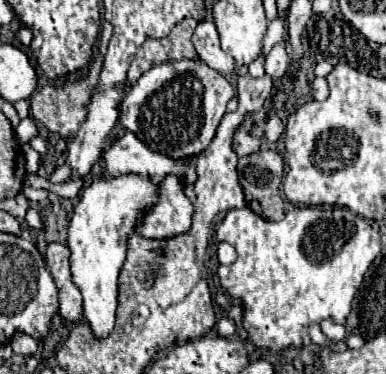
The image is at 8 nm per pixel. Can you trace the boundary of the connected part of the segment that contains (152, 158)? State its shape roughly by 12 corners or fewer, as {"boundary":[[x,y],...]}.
{"boundary":[[132,132],[102,152],[102,174],[196,182],[192,160],[152,152]]}

